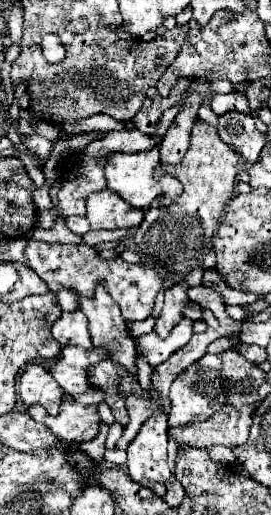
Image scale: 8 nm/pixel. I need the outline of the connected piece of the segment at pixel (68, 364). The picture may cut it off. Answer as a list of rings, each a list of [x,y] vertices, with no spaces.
[[[66,346],[60,350],[60,358],[50,374],[60,384],[60,388],[76,402],[86,406],[100,404],[104,400],[104,394],[100,394],[100,390],[92,390],[92,386],[88,386],[88,380],[84,378],[84,370],[88,370],[92,362],[100,360],[104,360],[104,354],[100,354],[100,350],[86,352],[80,346]]]

